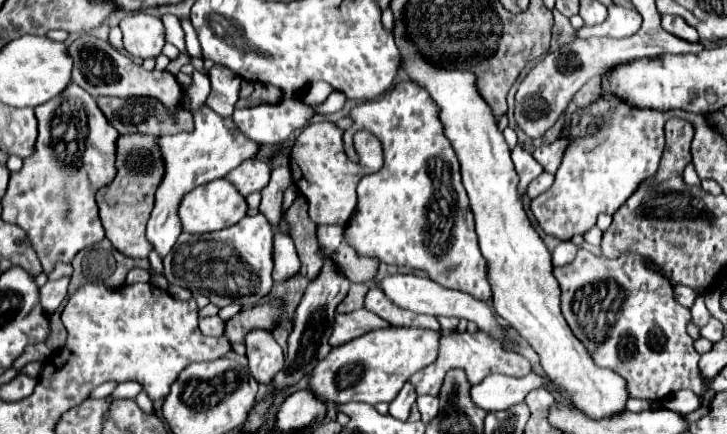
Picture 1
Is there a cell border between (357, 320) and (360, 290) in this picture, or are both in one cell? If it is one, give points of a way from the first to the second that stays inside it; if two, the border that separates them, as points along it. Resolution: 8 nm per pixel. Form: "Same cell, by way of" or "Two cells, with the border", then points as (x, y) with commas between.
Two cells, with the border (336, 313), (346, 314), (364, 308)

